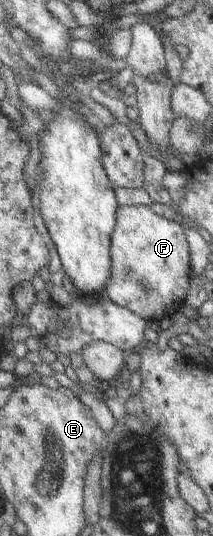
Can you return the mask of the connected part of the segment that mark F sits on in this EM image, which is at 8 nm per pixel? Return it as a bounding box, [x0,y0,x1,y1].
[100,205,192,322]

